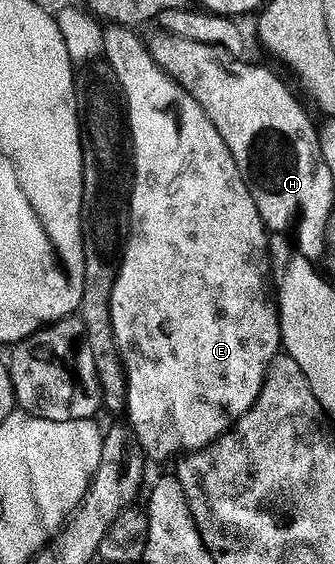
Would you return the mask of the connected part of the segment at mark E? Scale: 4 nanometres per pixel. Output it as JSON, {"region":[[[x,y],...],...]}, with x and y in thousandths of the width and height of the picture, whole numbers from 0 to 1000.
{"region":[[[325,41],[310,48],[304,66],[307,110],[316,108],[334,117],[334,126],[358,145],[358,161],[382,181],[376,239],[388,254],[394,246],[394,333],[382,339],[382,381],[394,387],[394,404],[382,410],[382,426],[373,431],[367,426],[364,450],[343,475],[325,555],[334,564],[346,621],[364,631],[382,684],[376,739],[388,748],[394,770],[403,771],[418,794],[445,816],[501,812],[510,816],[540,801],[591,800],[618,785],[633,785],[758,718],[758,711],[776,702],[800,649],[842,622],[836,557],[824,553],[824,527],[800,470],[803,411],[770,378],[770,363],[758,363],[758,349],[740,340],[740,330],[716,312],[716,301],[687,264],[675,264],[675,250],[663,250],[663,236],[639,229],[639,215],[615,207],[603,186],[591,186],[591,179],[579,179],[579,172],[567,172],[567,165],[555,165],[543,151],[531,151],[469,115],[442,90],[433,71],[415,69],[406,60],[397,50],[367,48],[358,41]]]}

